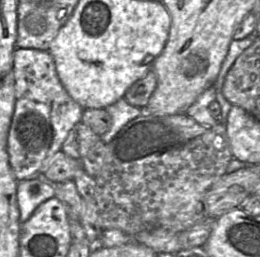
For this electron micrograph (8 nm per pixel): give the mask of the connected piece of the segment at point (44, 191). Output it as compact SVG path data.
M38 178L18 182L16 198L20 212L20 225L26 222L42 203L55 197L55 185Z

